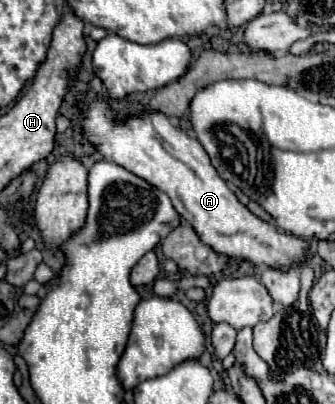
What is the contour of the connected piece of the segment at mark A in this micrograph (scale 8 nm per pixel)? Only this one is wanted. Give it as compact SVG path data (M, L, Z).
M96 100L90 106L80 104L80 108L84 110L82 126L88 140L108 160L166 192L176 212L192 224L198 238L214 252L278 270L288 270L292 264L310 260L310 244L294 234L280 232L274 224L254 216L220 178L202 144L190 138L164 114L136 112L126 120L118 120L114 112L108 116L110 106L104 100Z

